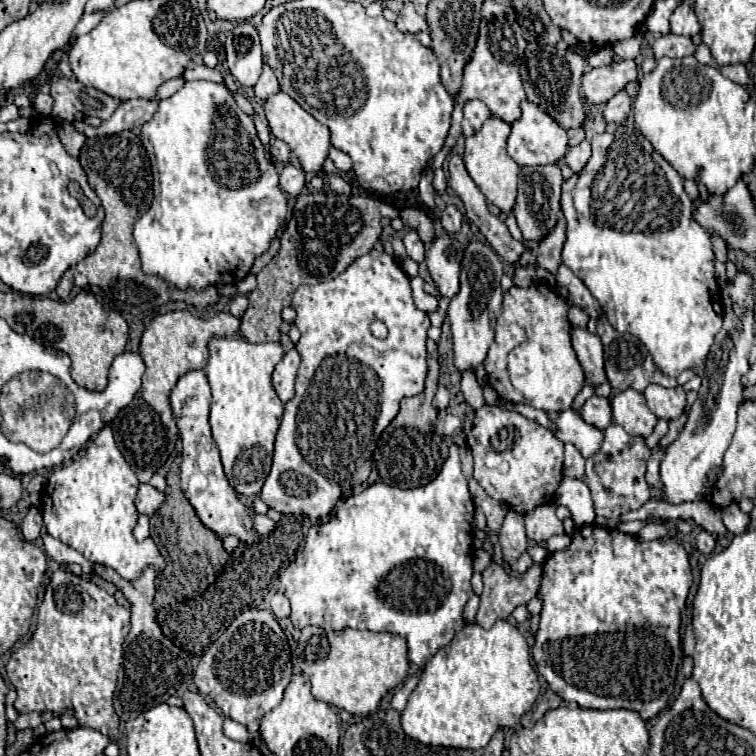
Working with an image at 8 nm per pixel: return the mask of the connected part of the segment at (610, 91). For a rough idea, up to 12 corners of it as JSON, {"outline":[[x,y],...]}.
{"outline":[[620,60],[582,76],[582,94],[604,104],[636,80],[636,62]]}

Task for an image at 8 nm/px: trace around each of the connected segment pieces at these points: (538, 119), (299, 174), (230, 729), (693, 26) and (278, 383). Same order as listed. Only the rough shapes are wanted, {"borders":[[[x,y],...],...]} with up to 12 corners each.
{"borders":[[[530,100],[512,122],[508,154],[520,166],[556,164],[568,130]],[[280,168],[280,188],[296,198],[304,188],[304,170]],[[224,720],[224,734],[238,742],[252,742],[250,730],[234,722]],[[682,2],[670,16],[672,34],[700,32],[694,10]],[[292,348],[274,368],[272,384],[282,402],[294,396],[300,356]]]}

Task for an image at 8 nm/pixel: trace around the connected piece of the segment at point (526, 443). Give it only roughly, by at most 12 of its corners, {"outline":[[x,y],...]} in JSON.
{"outline":[[496,406],[476,410],[474,478],[518,514],[554,500],[564,442]]}

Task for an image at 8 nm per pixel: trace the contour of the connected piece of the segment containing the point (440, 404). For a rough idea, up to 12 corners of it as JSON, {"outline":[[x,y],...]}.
{"outline":[[444,384],[438,386],[438,392],[432,402],[440,412],[448,408],[450,392]]}

